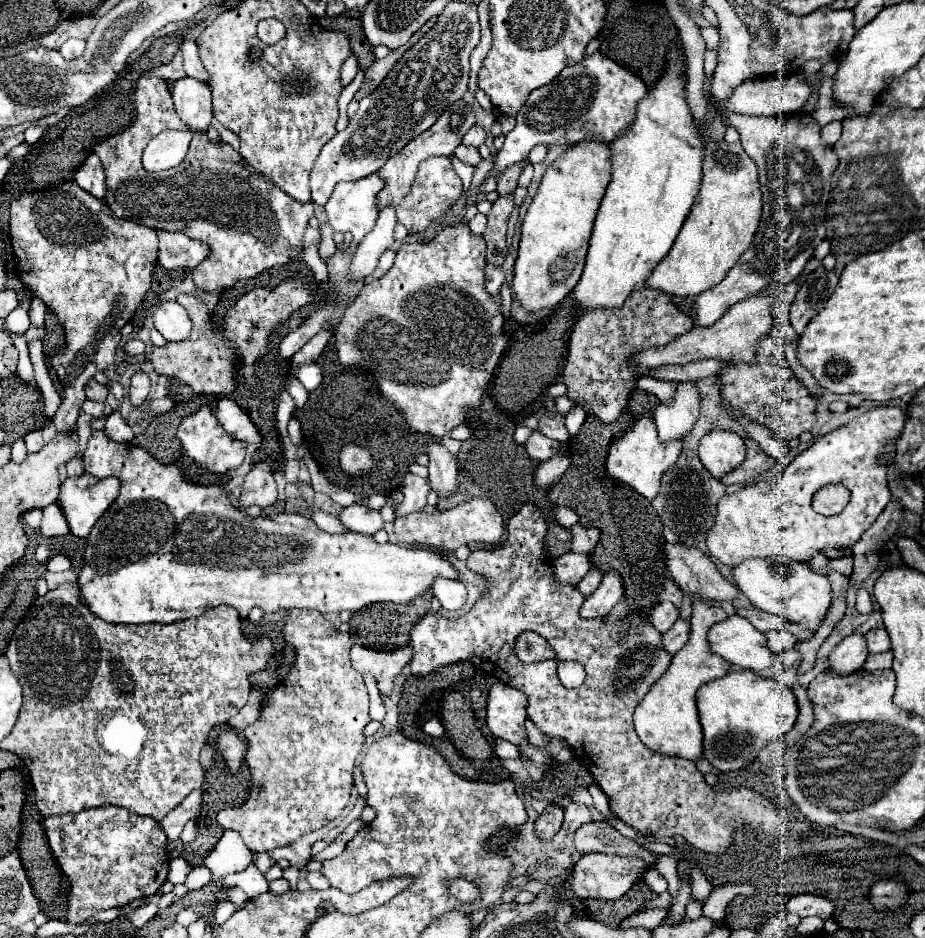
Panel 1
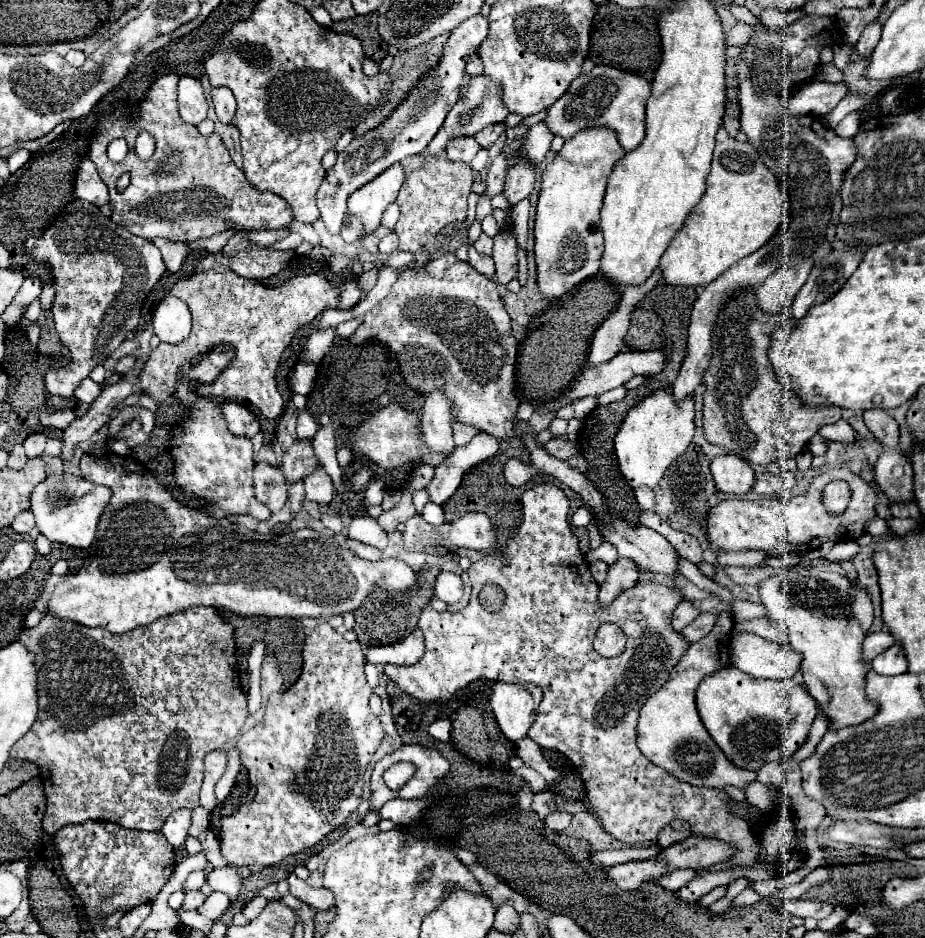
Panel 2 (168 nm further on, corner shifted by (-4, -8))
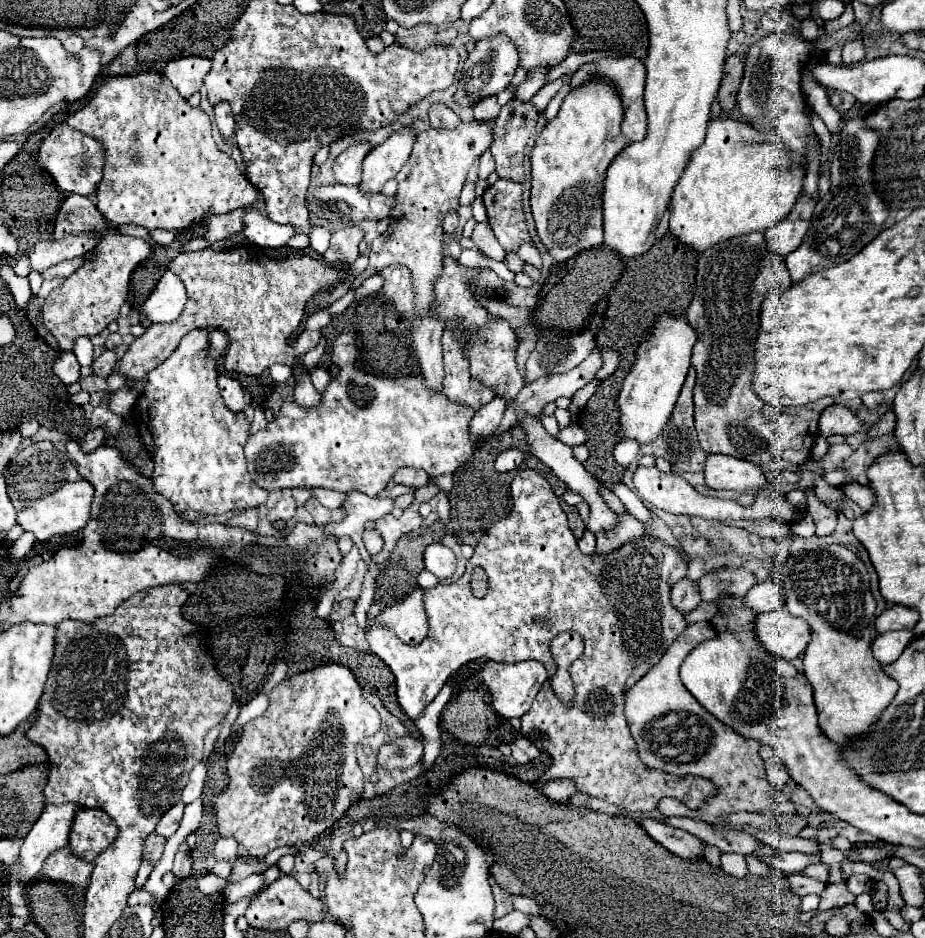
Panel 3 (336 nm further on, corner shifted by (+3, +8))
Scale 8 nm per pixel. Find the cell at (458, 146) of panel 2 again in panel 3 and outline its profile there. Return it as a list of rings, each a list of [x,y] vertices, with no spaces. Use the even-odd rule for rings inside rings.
[[[433,104],[429,108],[429,122],[435,130],[441,130],[441,128],[457,128],[461,124],[461,118],[447,106],[443,104]]]

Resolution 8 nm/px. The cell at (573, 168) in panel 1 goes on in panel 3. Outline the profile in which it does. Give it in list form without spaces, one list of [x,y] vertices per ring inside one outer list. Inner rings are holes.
[[[593,80],[593,84],[583,84],[569,92],[561,104],[555,120],[551,120],[539,134],[531,150],[531,210],[537,228],[537,236],[555,262],[567,262],[575,254],[597,248],[603,244],[603,216],[601,216],[601,194],[605,170],[611,160],[631,144],[629,138],[621,134],[623,108],[615,88],[609,88],[605,80]]]

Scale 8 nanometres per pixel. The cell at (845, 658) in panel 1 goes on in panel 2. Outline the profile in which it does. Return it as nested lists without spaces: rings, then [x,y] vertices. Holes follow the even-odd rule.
[[[872,632],[872,634],[868,634],[866,640],[864,640],[864,660],[872,662],[874,656],[878,656],[880,652],[888,650],[894,644],[898,644],[898,642],[894,640],[894,636],[890,632]]]

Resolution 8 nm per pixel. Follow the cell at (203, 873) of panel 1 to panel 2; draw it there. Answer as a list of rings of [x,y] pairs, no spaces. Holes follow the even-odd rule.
[[[236,866],[214,868],[208,874],[208,884],[212,886],[212,890],[228,894],[230,902],[234,902],[240,894],[240,888],[242,888],[242,876],[240,876],[240,870]]]

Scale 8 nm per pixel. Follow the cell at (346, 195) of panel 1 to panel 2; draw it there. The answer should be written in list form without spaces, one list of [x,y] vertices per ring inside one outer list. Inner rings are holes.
[[[394,164],[388,168],[388,172],[382,172],[372,180],[372,184],[366,184],[364,188],[358,188],[348,198],[348,212],[358,216],[366,228],[366,232],[374,232],[380,226],[382,212],[388,204],[392,204],[398,196],[398,190],[404,184],[404,168],[400,164]]]

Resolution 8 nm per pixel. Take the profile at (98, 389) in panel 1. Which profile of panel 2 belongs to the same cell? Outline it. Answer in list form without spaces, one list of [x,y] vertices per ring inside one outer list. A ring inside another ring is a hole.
[[[84,378],[84,380],[80,382],[80,386],[76,388],[76,392],[74,392],[74,398],[76,398],[78,402],[92,404],[92,402],[96,400],[96,396],[100,394],[100,390],[102,390],[100,384],[96,384],[96,382],[90,380],[90,378]]]

